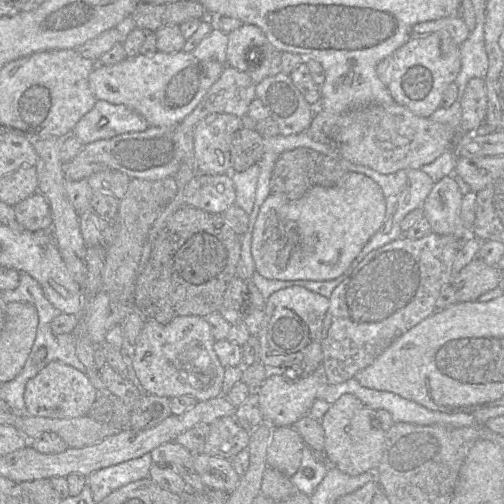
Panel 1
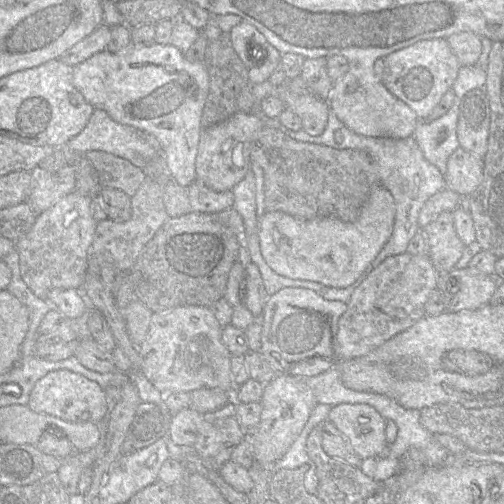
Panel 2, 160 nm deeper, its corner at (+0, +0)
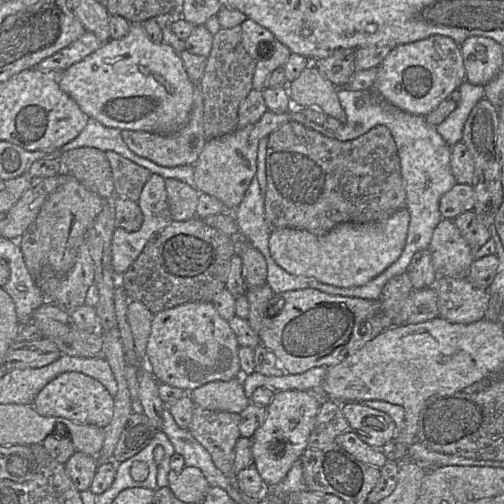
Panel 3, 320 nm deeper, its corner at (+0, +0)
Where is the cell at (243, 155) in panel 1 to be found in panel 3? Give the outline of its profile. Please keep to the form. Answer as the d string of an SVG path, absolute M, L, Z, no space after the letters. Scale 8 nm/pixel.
M288 121L268 137L265 217L269 227L323 234L341 223L383 221L406 208L405 182L389 129L376 126L351 141L338 141Z

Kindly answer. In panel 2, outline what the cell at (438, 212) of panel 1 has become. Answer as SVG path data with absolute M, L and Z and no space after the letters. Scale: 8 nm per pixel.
M444 211L424 228L429 242L429 257L439 273L456 267L465 244L457 234L453 212Z

